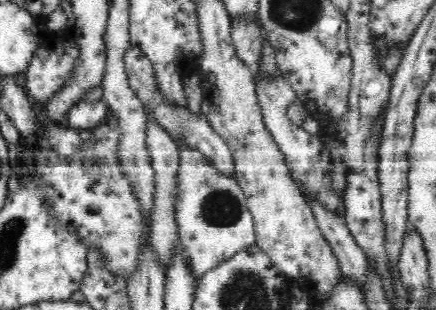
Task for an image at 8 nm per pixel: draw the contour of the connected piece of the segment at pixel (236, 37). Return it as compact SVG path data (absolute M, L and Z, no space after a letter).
M232 19L231 38L236 55L252 70L255 62L260 62L264 41L261 40L262 26Z

